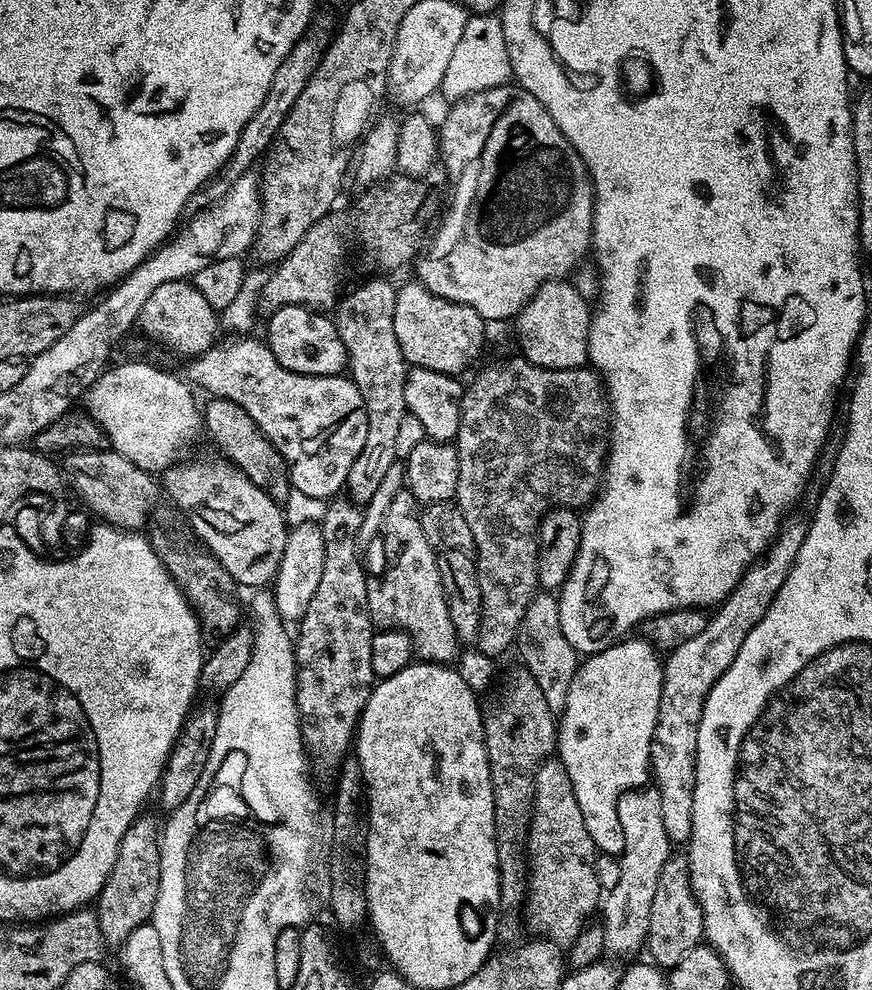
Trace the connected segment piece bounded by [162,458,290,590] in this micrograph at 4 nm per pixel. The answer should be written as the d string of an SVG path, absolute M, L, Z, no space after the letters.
M215 458L209 464L184 464L176 462L162 473L162 488L168 491L171 503L182 513L192 526L192 531L202 541L205 549L211 552L216 560L236 580L237 585L248 587L248 590L260 590L275 581L280 570L282 550L286 550L286 538L290 527L284 517L283 507L250 482L250 478L223 459Z

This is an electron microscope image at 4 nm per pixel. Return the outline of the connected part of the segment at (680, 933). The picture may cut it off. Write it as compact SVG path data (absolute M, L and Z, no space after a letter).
M684 854L668 857L666 866L662 866L662 875L658 878L658 890L654 894L654 903L650 906L650 930L646 941L651 963L661 970L671 970L682 962L685 954L690 954L694 946L704 940L704 919L702 906L690 882L688 858Z

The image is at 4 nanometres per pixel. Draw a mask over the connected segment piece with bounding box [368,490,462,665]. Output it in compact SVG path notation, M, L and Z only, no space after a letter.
M401 490L394 495L386 511L382 539L392 557L384 568L380 580L372 580L368 586L368 612L377 629L397 628L412 639L412 651L421 661L451 665L452 659L462 651L454 624L450 622L450 610L442 594L442 582L438 574L438 552L426 542L422 534L418 505L412 495Z

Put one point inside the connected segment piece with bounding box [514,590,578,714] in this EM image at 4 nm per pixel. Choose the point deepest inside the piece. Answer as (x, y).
(551, 661)

